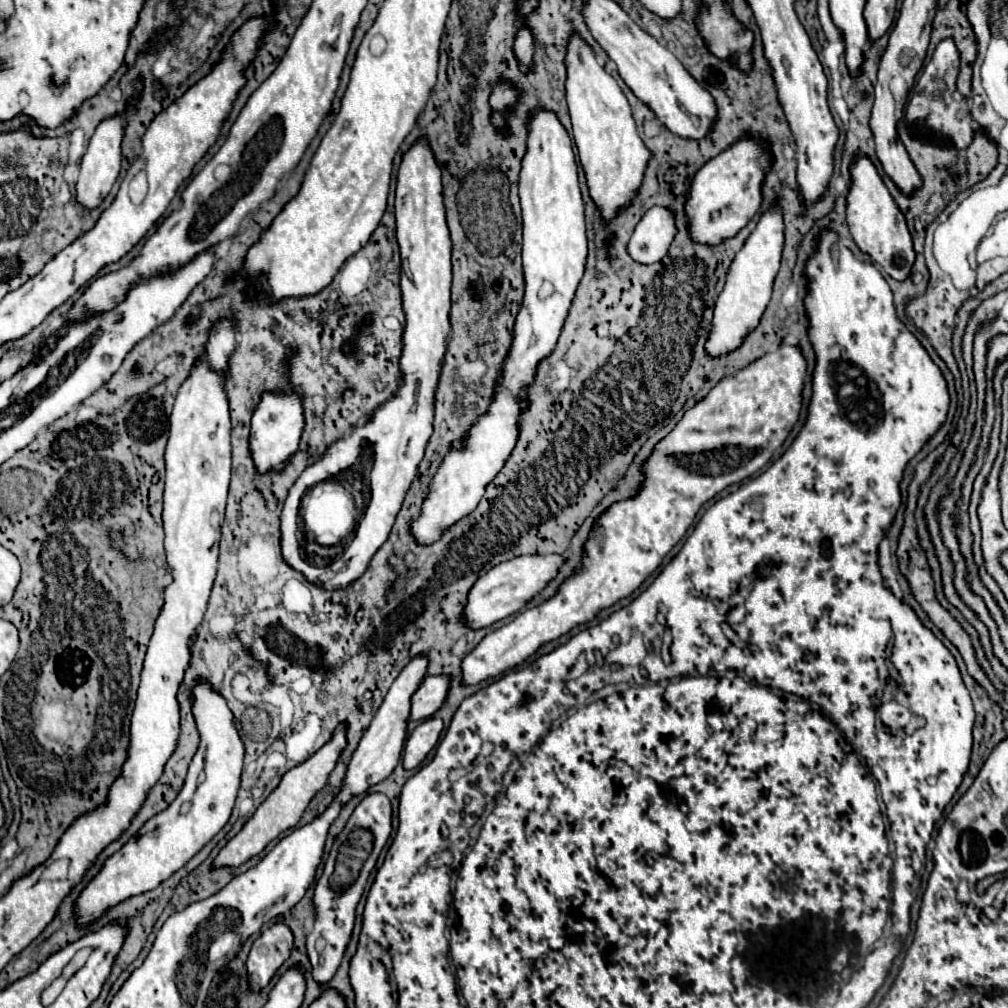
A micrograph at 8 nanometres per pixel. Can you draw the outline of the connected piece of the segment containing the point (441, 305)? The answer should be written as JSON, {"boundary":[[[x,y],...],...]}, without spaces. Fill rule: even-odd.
{"boundary":[[[419,137],[413,147],[403,155],[397,173],[397,243],[401,256],[400,289],[405,311],[403,349],[399,357],[401,383],[397,391],[381,403],[363,425],[353,425],[349,437],[333,441],[325,453],[309,465],[289,489],[287,501],[281,513],[281,553],[287,565],[301,573],[309,583],[321,585],[327,591],[347,589],[367,569],[377,549],[387,541],[395,517],[403,505],[405,493],[409,491],[417,467],[423,459],[425,447],[433,433],[435,417],[435,393],[443,359],[447,353],[447,339],[451,335],[449,311],[451,311],[451,237],[445,221],[441,169],[433,155],[427,137]],[[367,457],[373,467],[369,475],[371,497],[363,517],[357,523],[355,537],[341,553],[339,559],[327,559],[319,555],[301,555],[297,541],[297,519],[301,495],[315,483],[343,475],[359,461]]]}

